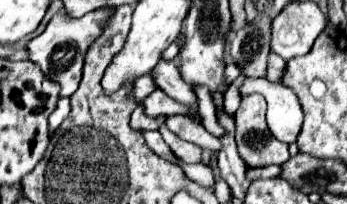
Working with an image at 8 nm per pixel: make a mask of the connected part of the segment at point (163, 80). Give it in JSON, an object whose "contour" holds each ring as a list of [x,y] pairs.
{"contour":[[[160,60],[160,64],[156,64],[156,68],[152,68],[150,72],[152,80],[156,82],[156,86],[160,90],[164,90],[170,98],[178,100],[178,102],[184,102],[192,108],[198,108],[196,106],[196,96],[192,92],[192,88],[180,80],[180,70],[176,68],[176,62],[166,62],[166,60]]]}

